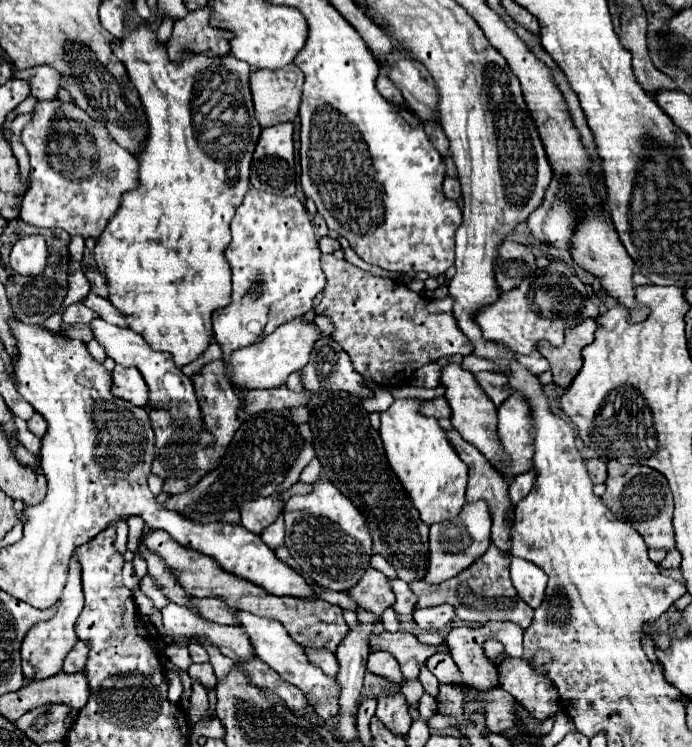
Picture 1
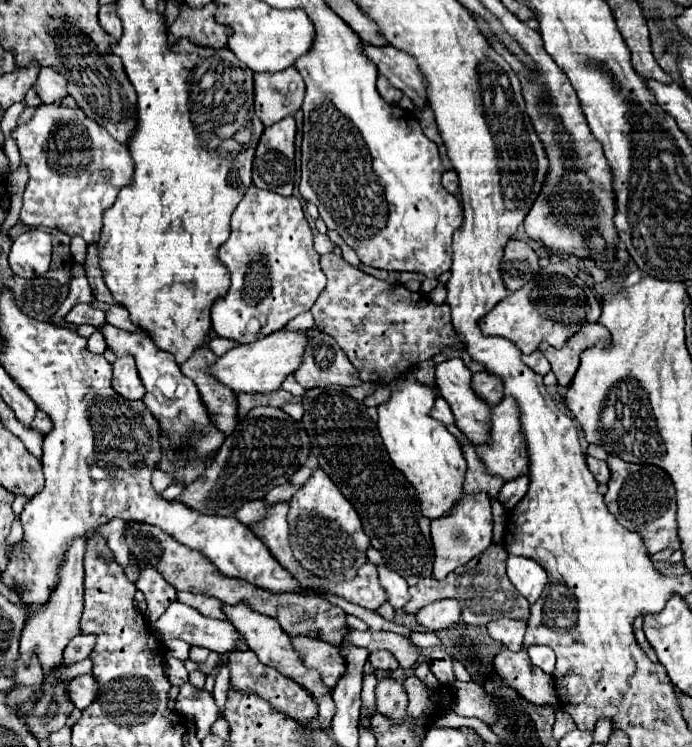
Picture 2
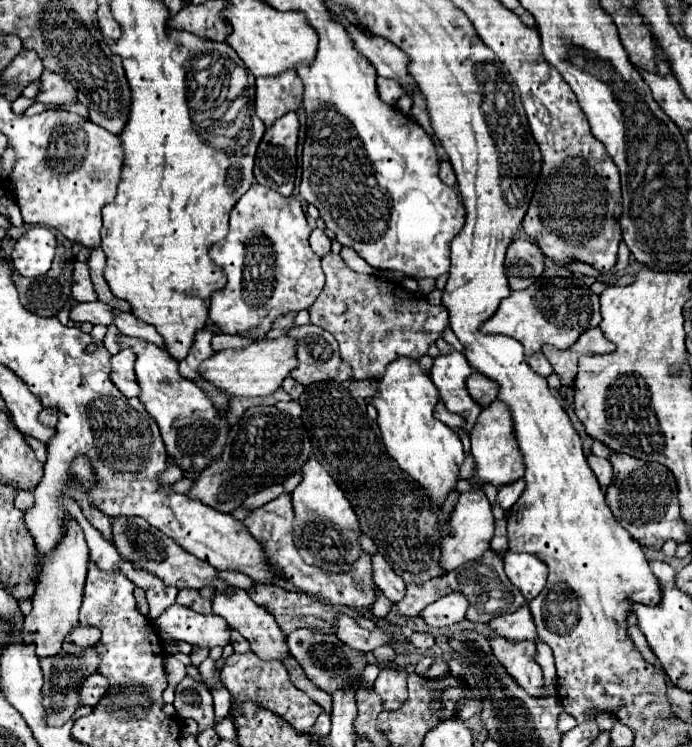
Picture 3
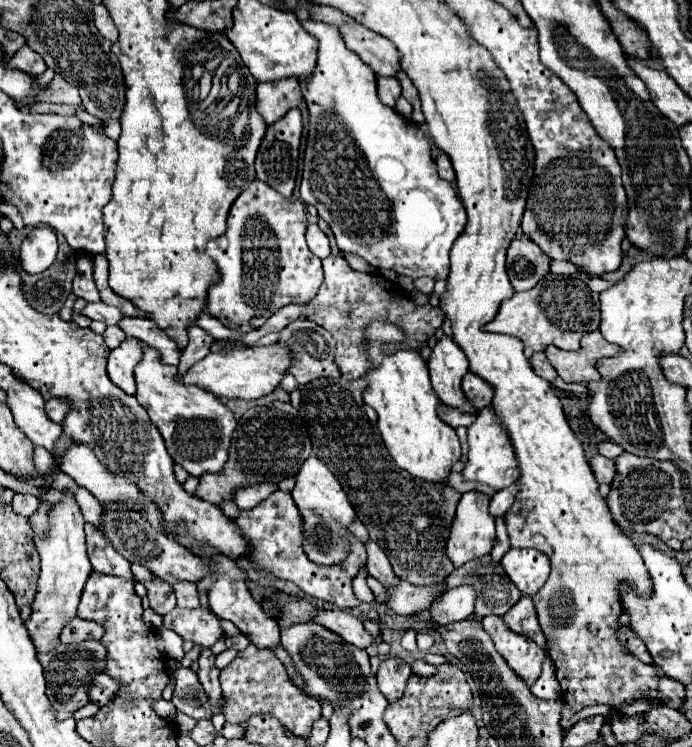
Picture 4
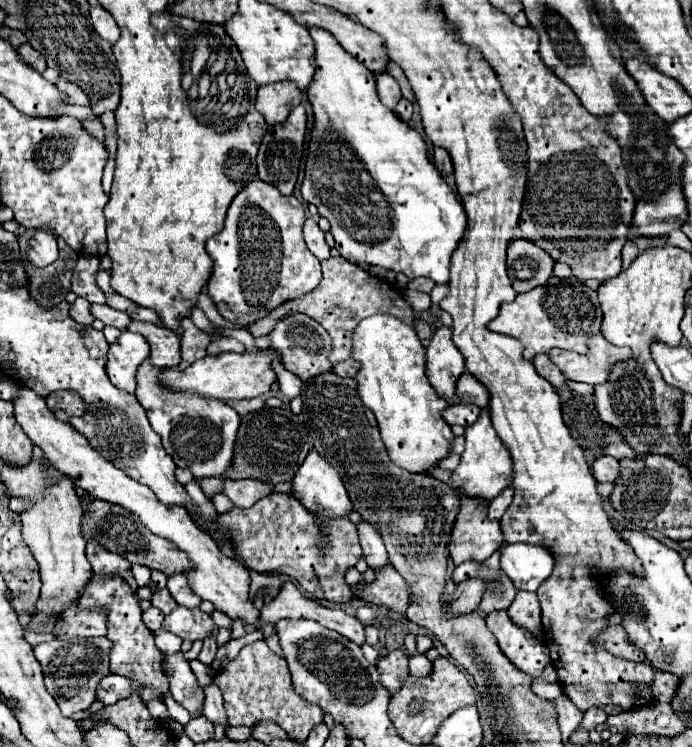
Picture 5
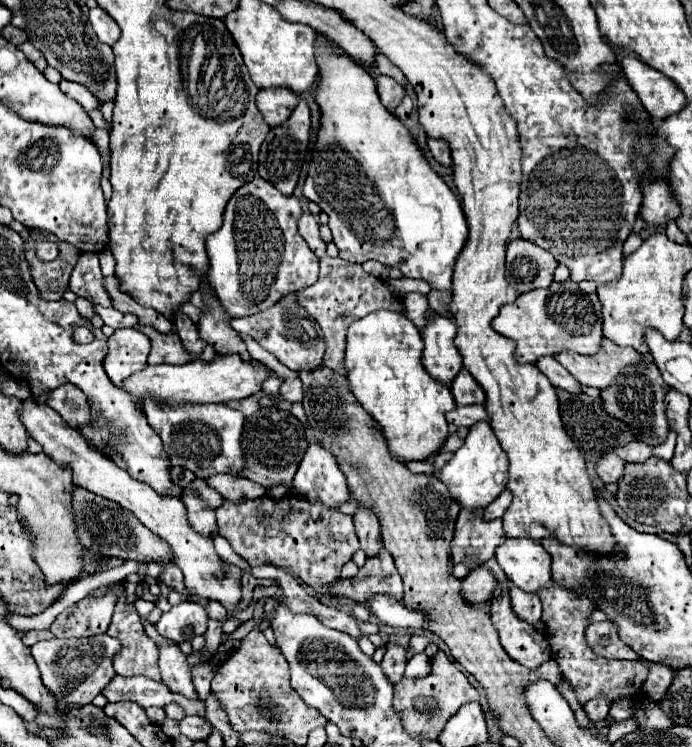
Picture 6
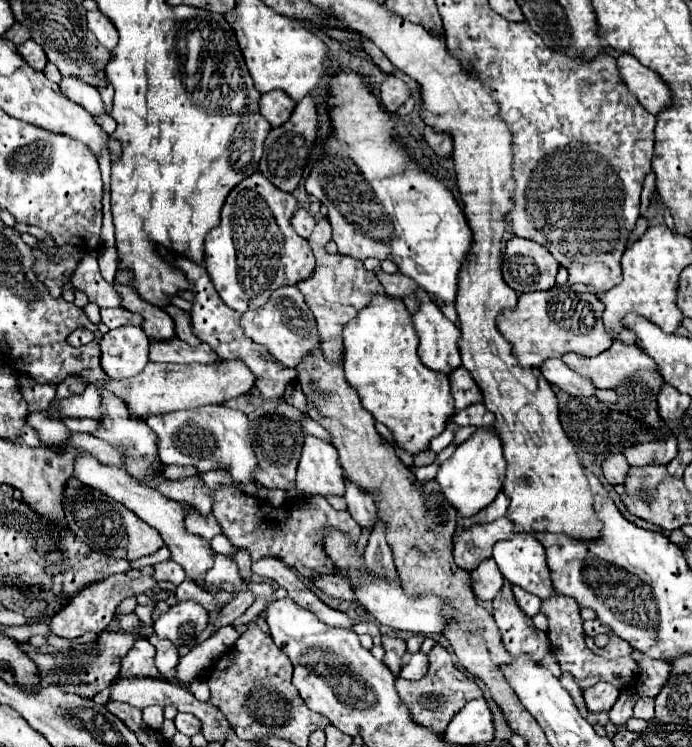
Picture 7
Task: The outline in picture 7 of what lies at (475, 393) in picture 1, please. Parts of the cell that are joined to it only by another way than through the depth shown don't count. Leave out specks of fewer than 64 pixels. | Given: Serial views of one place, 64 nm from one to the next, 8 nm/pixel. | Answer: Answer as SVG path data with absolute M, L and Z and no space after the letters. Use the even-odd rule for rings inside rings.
M418 288L414 292L416 300L418 300L418 310L412 314L412 322L414 322L414 330L416 336L420 338L420 346L418 346L418 356L420 360L432 368L432 370L440 370L444 374L450 374L454 368L458 368L460 362L460 352L458 352L458 340L460 340L460 330L442 314L442 310L436 306L436 302L430 300L428 292Z

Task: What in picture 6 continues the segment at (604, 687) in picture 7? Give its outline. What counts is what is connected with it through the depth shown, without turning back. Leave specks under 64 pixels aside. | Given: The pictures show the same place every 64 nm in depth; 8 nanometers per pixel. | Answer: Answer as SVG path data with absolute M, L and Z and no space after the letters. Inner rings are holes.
M608 696L592 698L592 700L588 700L588 704L584 704L584 710L592 722L604 720L608 716L608 710L610 710L610 700L608 700Z

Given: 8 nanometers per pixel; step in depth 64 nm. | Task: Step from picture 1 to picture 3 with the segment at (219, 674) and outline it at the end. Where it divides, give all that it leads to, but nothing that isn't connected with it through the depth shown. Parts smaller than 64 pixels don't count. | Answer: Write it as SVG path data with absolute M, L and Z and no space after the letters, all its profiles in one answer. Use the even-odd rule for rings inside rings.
M218 682L218 684L216 684L216 690L212 692L212 696L214 696L216 722L222 722L224 716L230 714L230 712L228 712L228 710L230 710L230 694L228 694L228 690L224 690L222 682Z

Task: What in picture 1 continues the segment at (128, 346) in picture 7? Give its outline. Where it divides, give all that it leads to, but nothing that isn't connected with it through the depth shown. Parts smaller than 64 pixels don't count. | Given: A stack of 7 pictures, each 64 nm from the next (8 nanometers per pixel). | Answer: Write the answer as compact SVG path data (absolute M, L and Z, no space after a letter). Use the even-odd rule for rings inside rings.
M120 364L112 372L112 394L128 400L136 406L146 406L148 404L148 386L144 384L144 378L136 368L120 368Z

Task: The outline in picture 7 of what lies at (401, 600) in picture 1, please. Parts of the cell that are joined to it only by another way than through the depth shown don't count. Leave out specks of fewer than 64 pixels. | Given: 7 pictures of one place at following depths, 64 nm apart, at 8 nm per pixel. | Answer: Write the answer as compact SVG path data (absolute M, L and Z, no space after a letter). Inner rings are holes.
M344 480L346 484L346 492L344 492L344 498L346 498L346 504L348 504L348 512L352 514L352 518L362 526L372 526L374 524L374 518L376 518L376 506L374 506L374 500L368 492L364 492L362 488L358 488L358 484L354 484L352 480Z

